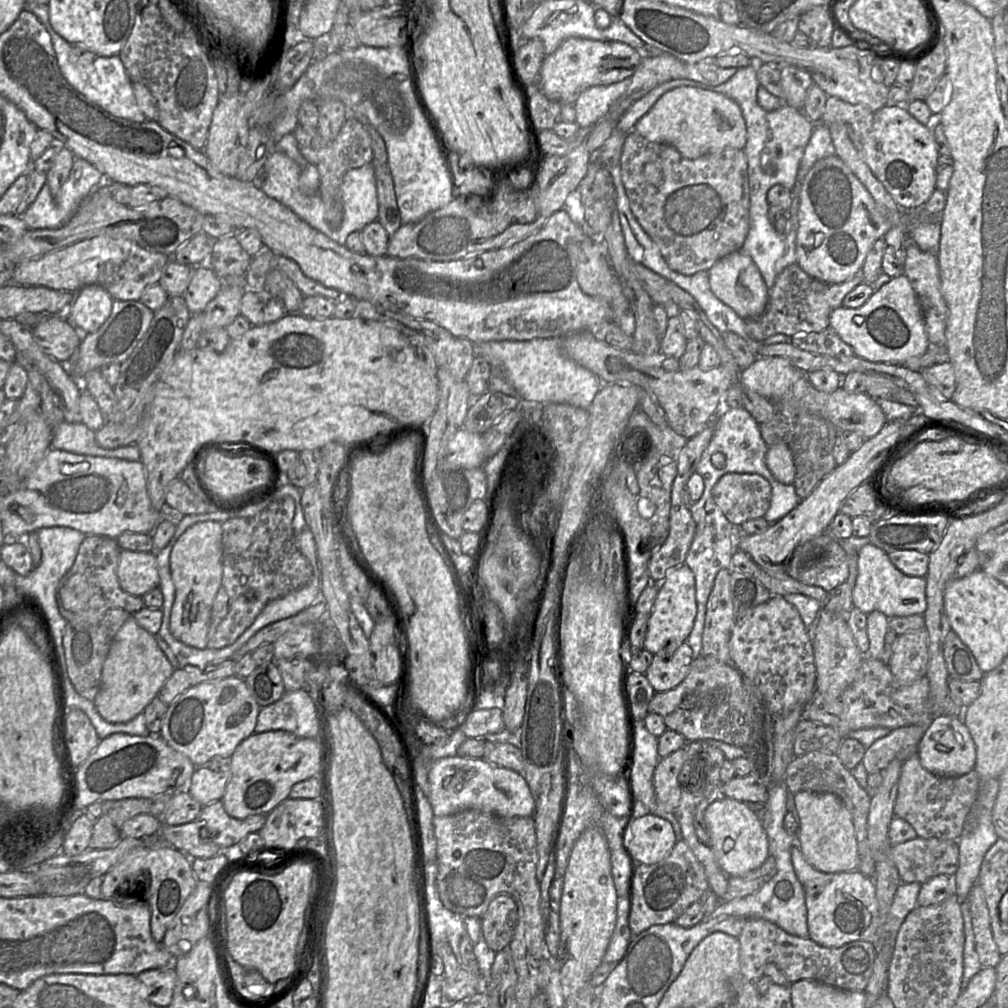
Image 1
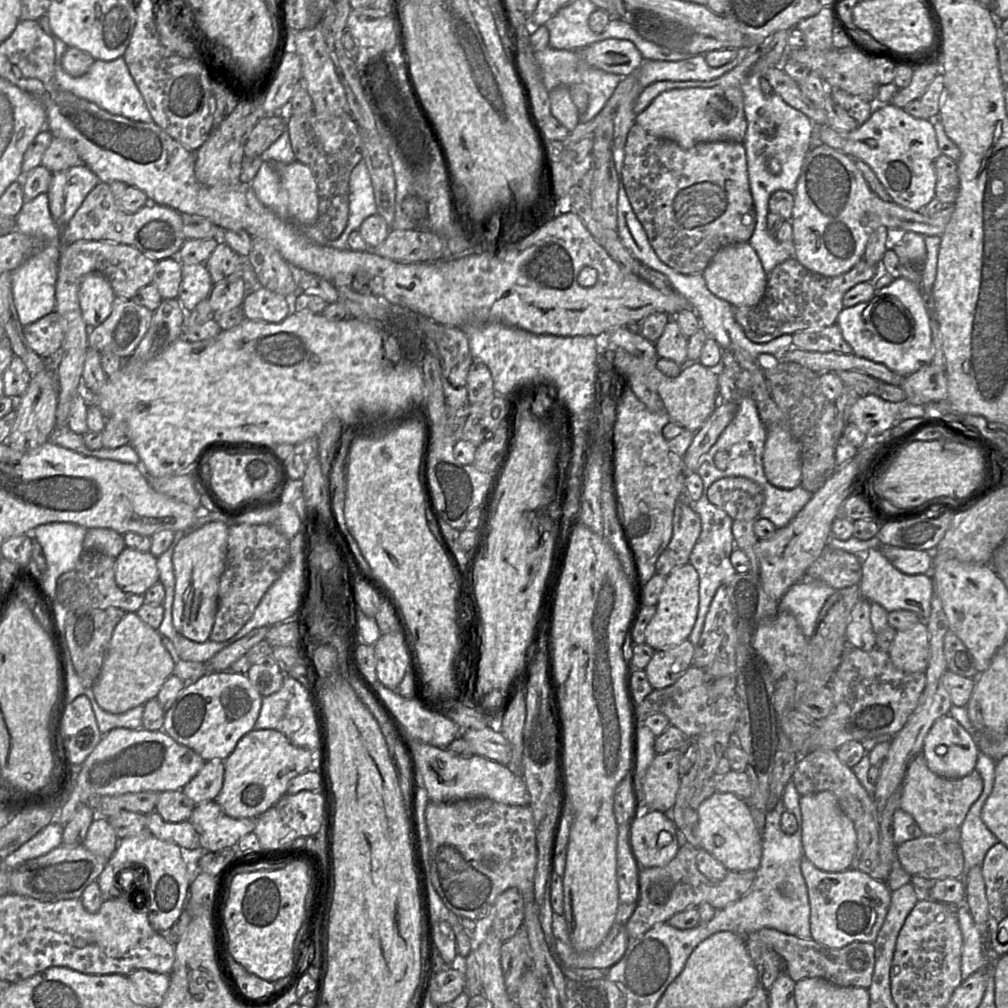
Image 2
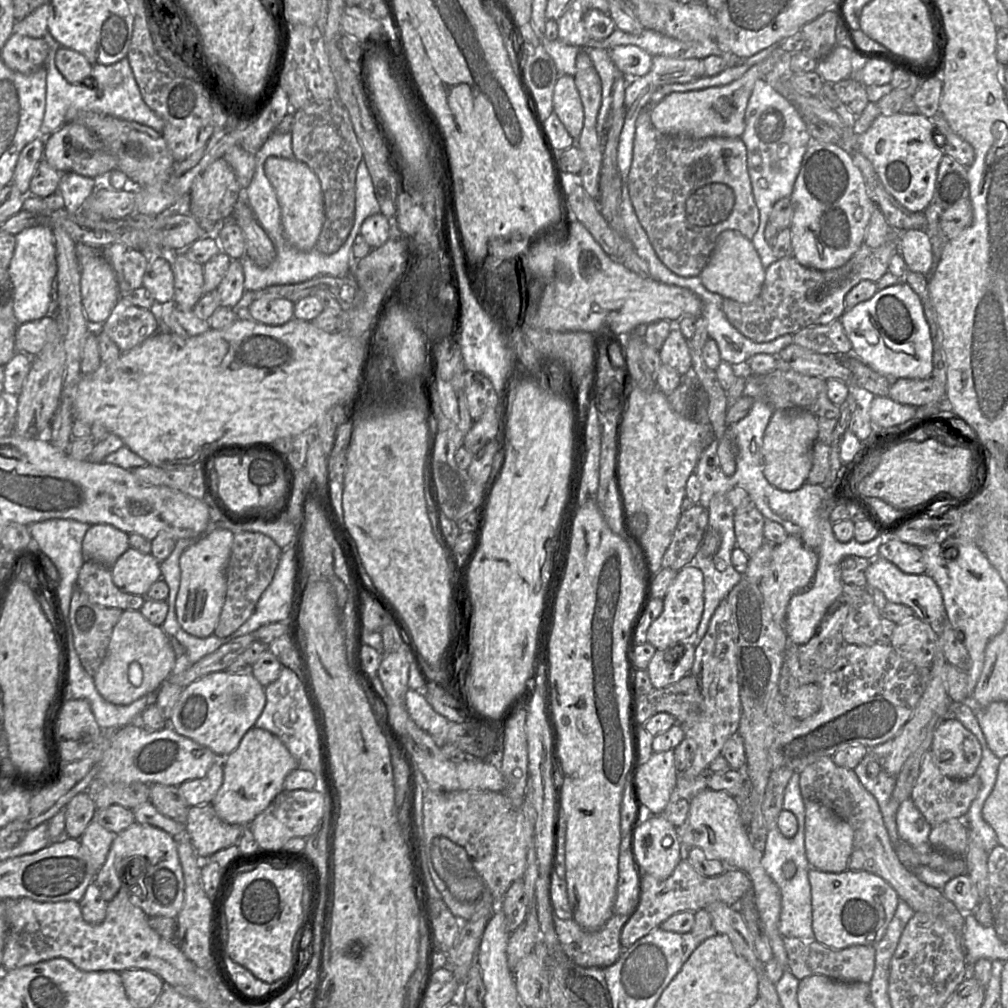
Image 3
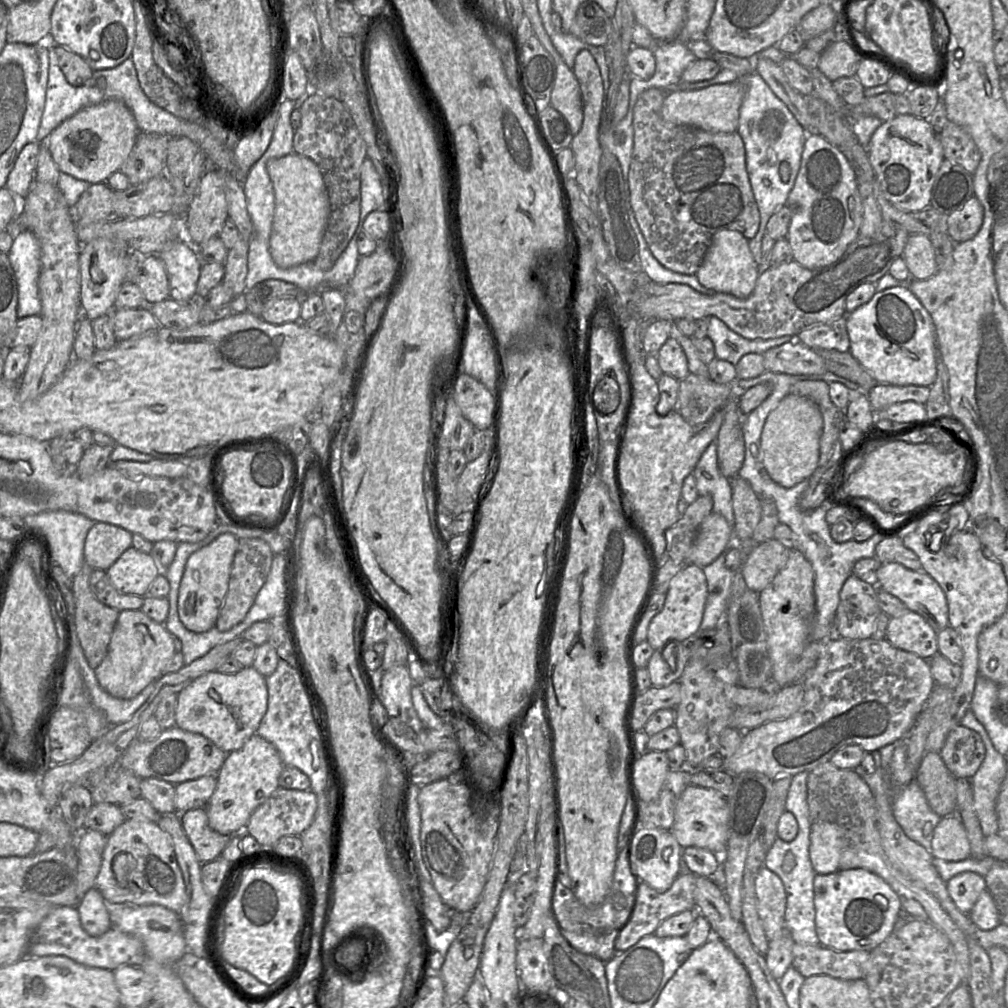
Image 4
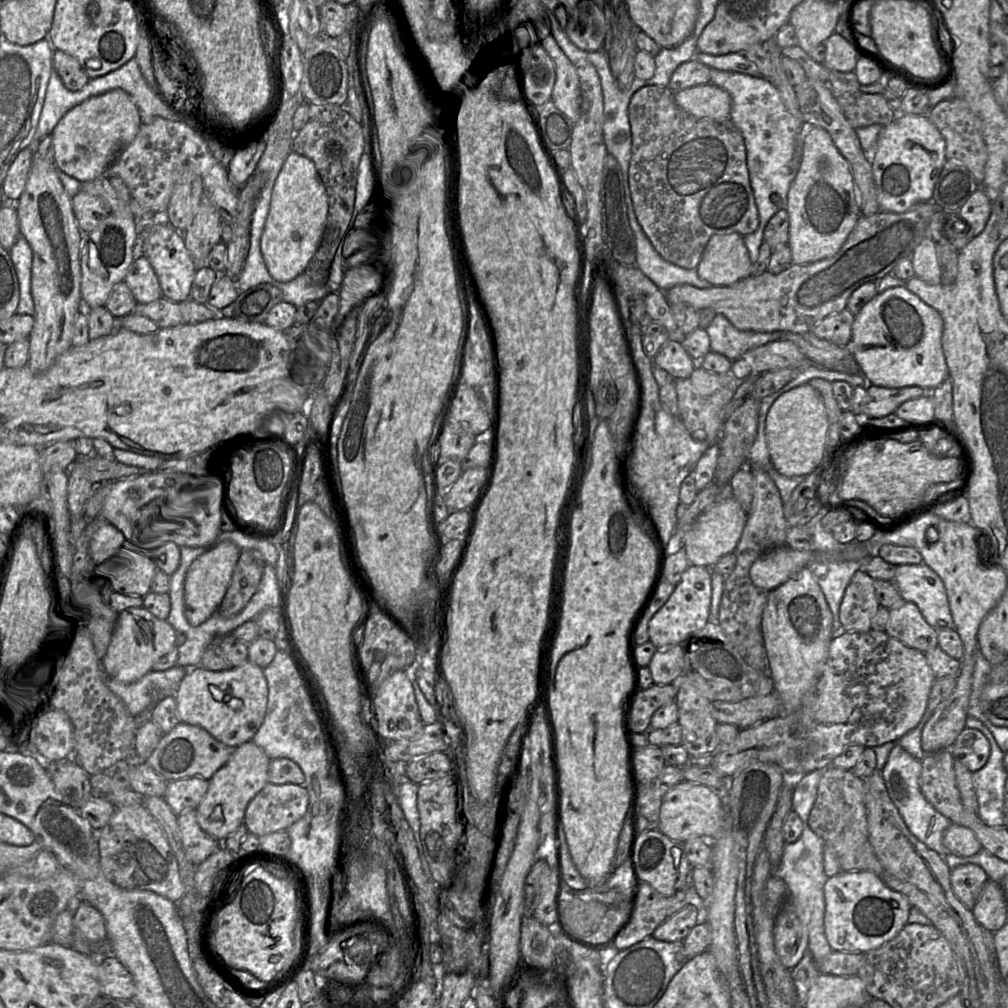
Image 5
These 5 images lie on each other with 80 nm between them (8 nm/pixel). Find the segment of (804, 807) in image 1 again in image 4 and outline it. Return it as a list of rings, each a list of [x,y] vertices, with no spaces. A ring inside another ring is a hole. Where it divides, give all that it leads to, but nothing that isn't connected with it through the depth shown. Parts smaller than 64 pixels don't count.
[[[831,822],[811,823],[809,857],[817,874],[830,874],[839,868],[843,850],[843,829]]]

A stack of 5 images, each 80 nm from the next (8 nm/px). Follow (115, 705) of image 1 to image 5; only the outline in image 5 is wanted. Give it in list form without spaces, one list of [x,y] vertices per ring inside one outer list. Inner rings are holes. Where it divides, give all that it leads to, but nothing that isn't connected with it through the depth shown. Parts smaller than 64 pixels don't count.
[[[143,607],[128,608],[118,615],[107,653],[102,660],[103,670],[109,678],[126,684],[134,683],[149,673],[161,657],[175,648],[175,641],[176,631],[166,620],[156,618]]]

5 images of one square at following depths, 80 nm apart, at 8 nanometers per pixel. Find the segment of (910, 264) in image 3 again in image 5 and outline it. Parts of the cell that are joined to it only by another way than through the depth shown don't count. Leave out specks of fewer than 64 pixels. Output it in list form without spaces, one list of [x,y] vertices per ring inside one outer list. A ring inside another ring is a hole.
[[[924,238],[915,247],[910,258],[916,277],[932,285],[942,283],[941,268],[937,256],[937,245],[931,238]]]

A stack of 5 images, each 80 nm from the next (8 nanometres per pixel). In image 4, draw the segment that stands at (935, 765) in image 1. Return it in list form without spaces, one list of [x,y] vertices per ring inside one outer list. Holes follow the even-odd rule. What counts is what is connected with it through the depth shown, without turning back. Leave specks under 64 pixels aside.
[[[961,724],[954,727],[945,740],[939,755],[954,778],[971,779],[985,758],[981,736]]]

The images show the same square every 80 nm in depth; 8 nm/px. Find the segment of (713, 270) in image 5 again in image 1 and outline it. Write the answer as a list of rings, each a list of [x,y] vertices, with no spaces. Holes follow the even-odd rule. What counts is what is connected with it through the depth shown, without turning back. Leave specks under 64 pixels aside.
[[[741,250],[718,260],[709,270],[712,292],[722,302],[730,306],[743,319],[761,315],[767,306],[769,289],[753,259]]]

